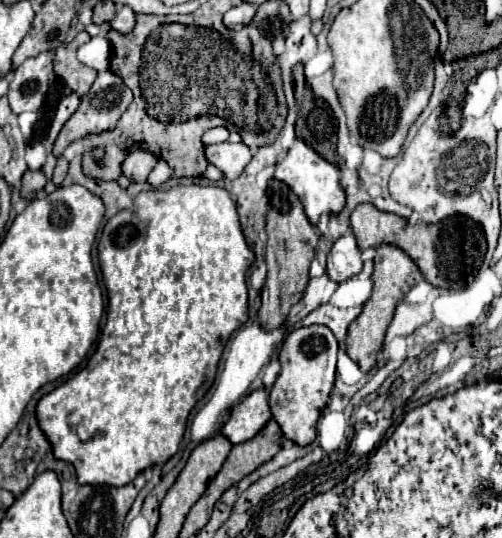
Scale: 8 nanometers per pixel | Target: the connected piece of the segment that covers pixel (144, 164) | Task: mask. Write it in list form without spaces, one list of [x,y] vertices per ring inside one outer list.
[[[136,150],[132,154],[128,154],[128,158],[122,164],[122,172],[124,176],[128,176],[134,182],[146,182],[150,170],[156,166],[158,158],[152,152],[146,150]]]

